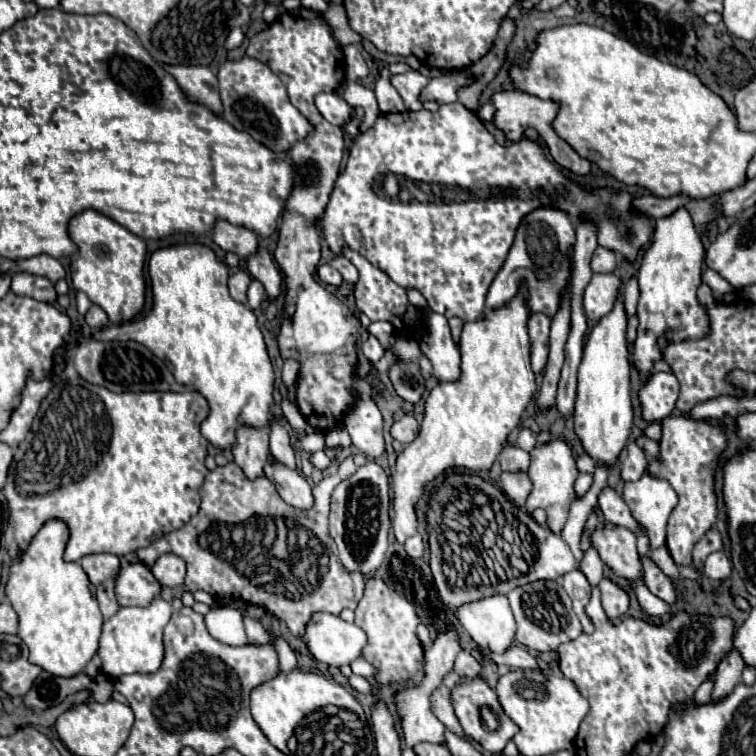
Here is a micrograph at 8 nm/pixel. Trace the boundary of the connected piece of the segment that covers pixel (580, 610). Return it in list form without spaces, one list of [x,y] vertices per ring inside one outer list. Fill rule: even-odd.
[[[571,571],[563,577],[563,587],[565,591],[571,595],[573,599],[573,607],[575,607],[575,613],[581,617],[581,623],[583,623],[583,631],[585,633],[591,633],[593,631],[593,623],[589,621],[589,617],[585,615],[585,605],[589,603],[589,597],[591,597],[591,585],[587,583],[585,575],[581,571]]]

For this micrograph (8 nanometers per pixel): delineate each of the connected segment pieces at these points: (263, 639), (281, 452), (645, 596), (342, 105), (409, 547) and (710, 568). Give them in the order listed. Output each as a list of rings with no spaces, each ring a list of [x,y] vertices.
[[[251,605],[251,609],[243,617],[245,619],[245,631],[247,631],[247,637],[249,637],[249,643],[253,643],[253,645],[267,645],[267,643],[271,643],[271,635],[269,635],[269,631],[261,623],[263,615],[265,615],[263,609]]]
[[[273,415],[273,421],[271,421],[269,447],[271,447],[271,453],[273,453],[279,461],[283,461],[283,463],[287,463],[287,467],[295,469],[295,453],[293,453],[291,441],[289,441],[287,427],[283,425],[283,421],[281,421],[279,415]]]
[[[641,583],[641,593],[639,593],[639,607],[645,615],[649,615],[653,619],[661,619],[671,613],[671,605],[661,601],[659,597],[651,595],[651,591],[647,591],[647,587],[643,587],[643,583]]]
[[[319,93],[315,97],[315,105],[319,113],[333,125],[343,127],[345,121],[351,117],[351,107],[337,93]]]
[[[413,535],[413,537],[409,537],[409,539],[405,541],[405,551],[407,551],[407,555],[411,555],[411,557],[421,557],[421,555],[425,553],[425,543],[421,541],[419,535]]]
[[[715,551],[707,557],[705,575],[711,579],[727,579],[731,575],[731,563],[723,551]]]

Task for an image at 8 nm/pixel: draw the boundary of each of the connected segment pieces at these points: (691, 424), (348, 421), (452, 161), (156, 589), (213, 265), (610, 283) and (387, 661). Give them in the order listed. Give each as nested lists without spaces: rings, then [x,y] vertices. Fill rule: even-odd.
[[[667,417],[661,421],[661,459],[649,463],[649,473],[667,479],[679,495],[679,503],[673,509],[667,525],[667,549],[677,565],[691,565],[695,543],[713,527],[717,521],[715,493],[713,493],[713,463],[715,457],[725,449],[725,435],[719,427],[699,423],[685,417]]]
[[[355,375],[353,389],[358,395],[355,407],[343,419],[355,449],[359,449],[367,459],[379,459],[385,455],[385,439],[383,439],[383,417],[372,398],[372,391],[359,376]]]
[[[461,103],[441,105],[435,113],[421,109],[411,115],[407,111],[379,115],[375,125],[367,133],[361,133],[351,147],[347,167],[335,181],[329,197],[323,229],[333,253],[339,253],[347,243],[367,257],[369,263],[385,271],[397,285],[419,289],[431,311],[473,321],[485,311],[489,285],[507,257],[519,221],[539,205],[559,207],[569,213],[571,221],[589,219],[597,223],[599,245],[621,253],[629,261],[637,257],[641,247],[649,247],[651,223],[645,215],[633,211],[629,193],[609,189],[587,193],[577,183],[567,181],[545,159],[543,149],[529,139],[507,147],[497,145],[479,117]]]
[[[131,563],[119,571],[115,585],[117,601],[125,605],[147,607],[155,597],[161,595],[161,585],[153,577],[151,569],[143,563]]]
[[[175,243],[157,249],[149,259],[149,277],[153,291],[153,307],[141,319],[131,319],[121,325],[111,325],[99,331],[97,339],[135,339],[143,343],[153,355],[167,363],[167,369],[175,375],[177,383],[193,385],[207,401],[209,415],[201,423],[203,437],[217,449],[227,449],[235,443],[235,429],[241,423],[263,427],[271,419],[269,405],[273,403],[273,369],[267,355],[267,347],[257,327],[257,317],[249,307],[235,301],[229,295],[227,279],[229,269],[217,257],[217,253],[203,243]]]
[[[593,273],[583,291],[583,311],[591,321],[599,321],[613,309],[619,295],[621,279],[615,273]]]
[[[371,577],[367,581],[365,597],[355,609],[355,625],[367,633],[367,645],[363,647],[361,657],[375,667],[375,681],[381,687],[405,683],[411,681],[415,675],[423,675],[423,647],[415,633],[419,623],[419,615],[411,601],[389,589],[387,583],[379,577]]]

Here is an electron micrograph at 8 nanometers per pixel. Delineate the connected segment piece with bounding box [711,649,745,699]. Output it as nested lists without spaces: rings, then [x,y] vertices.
[[[731,649],[717,667],[717,681],[715,681],[711,699],[723,699],[723,695],[727,695],[727,691],[731,691],[731,687],[735,687],[735,683],[741,681],[743,669],[745,669],[745,663],[741,653],[737,649]]]

